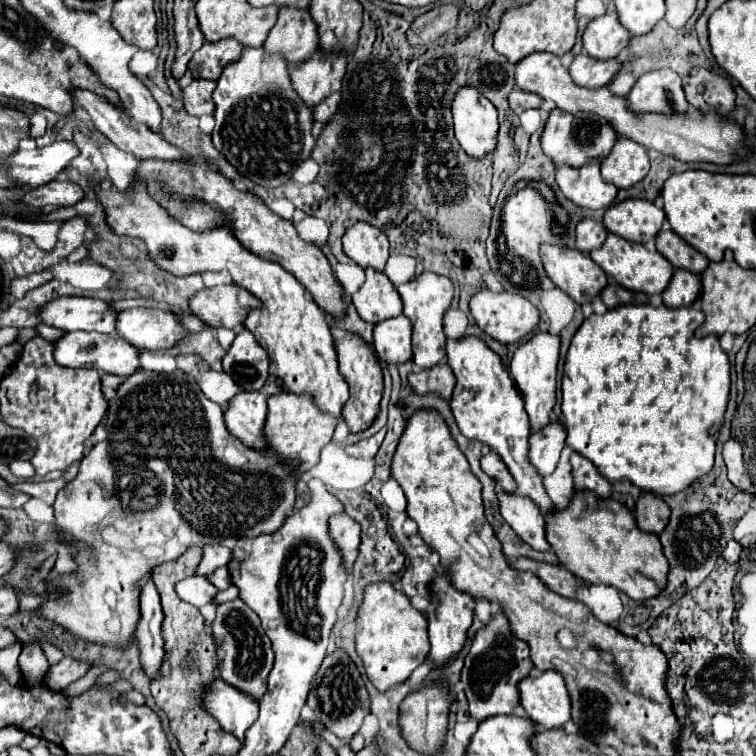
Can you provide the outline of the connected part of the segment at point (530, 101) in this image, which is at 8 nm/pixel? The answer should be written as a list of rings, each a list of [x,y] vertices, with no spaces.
[[[515,88],[515,92],[511,92],[509,96],[509,106],[515,114],[521,114],[523,110],[529,110],[529,108],[539,108],[543,102],[541,96],[533,94],[533,92],[523,92],[519,88]]]

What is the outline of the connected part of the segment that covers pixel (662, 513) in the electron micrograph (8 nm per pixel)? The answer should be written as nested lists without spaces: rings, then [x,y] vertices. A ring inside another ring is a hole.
[[[643,492],[635,504],[635,520],[643,532],[663,532],[669,520],[669,506],[653,492]]]

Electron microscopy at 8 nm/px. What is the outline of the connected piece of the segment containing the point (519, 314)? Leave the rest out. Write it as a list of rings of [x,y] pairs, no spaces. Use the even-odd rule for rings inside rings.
[[[483,288],[471,298],[469,308],[471,308],[471,314],[473,314],[477,326],[485,334],[489,334],[491,338],[499,340],[501,344],[519,342],[523,336],[527,336],[531,330],[535,330],[537,324],[539,324],[539,310],[519,294],[509,294],[509,292],[499,292],[497,294],[497,292],[491,292],[491,290]]]

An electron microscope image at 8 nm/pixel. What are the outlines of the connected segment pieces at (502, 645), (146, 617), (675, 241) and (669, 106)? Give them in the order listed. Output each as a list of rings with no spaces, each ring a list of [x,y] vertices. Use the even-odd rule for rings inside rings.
[[[497,610],[491,620],[477,630],[471,640],[471,648],[465,656],[465,666],[461,670],[461,682],[469,700],[469,712],[477,720],[485,720],[495,714],[511,714],[519,704],[519,682],[529,676],[533,662],[529,658],[529,646],[519,640],[509,626],[507,616]]]
[[[147,582],[141,598],[139,598],[139,626],[137,626],[137,640],[141,650],[141,664],[147,676],[153,680],[159,672],[159,664],[163,658],[163,638],[161,638],[161,622],[163,612],[159,604],[159,592],[153,582]]]
[[[659,232],[657,234],[657,252],[661,252],[675,268],[687,268],[689,272],[701,274],[703,268],[707,268],[709,260],[697,252],[693,246],[689,246],[683,238],[679,238],[675,232]]]
[[[669,68],[643,74],[627,100],[633,112],[685,112],[689,106],[681,76]]]

